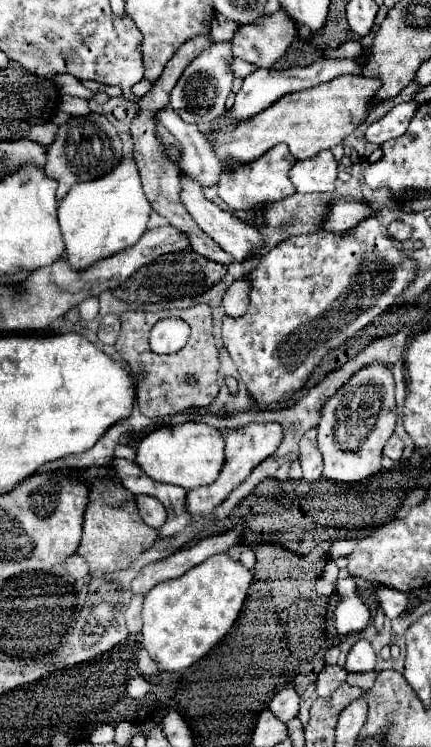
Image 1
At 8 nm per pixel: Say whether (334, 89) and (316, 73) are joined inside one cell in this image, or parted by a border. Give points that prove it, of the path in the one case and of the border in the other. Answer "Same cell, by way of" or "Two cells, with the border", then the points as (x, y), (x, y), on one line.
Two cells, with the border (251, 118), (255, 114), (265, 111), (281, 96), (285, 96), (285, 94), (318, 86), (343, 74), (360, 75)

